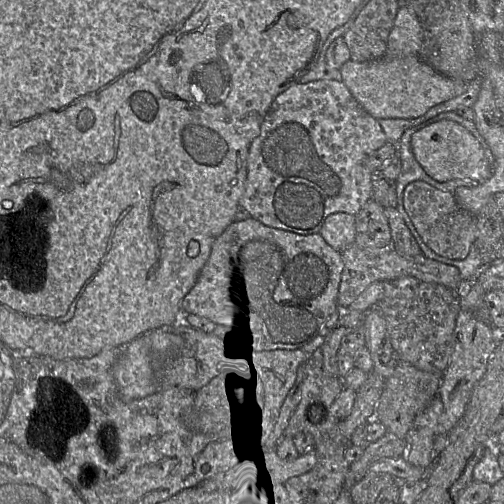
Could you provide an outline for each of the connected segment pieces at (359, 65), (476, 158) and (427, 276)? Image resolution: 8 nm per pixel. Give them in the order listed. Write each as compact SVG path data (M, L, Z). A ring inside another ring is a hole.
M401 7L389 34L387 50L382 58L357 62L351 58L340 68L343 83L363 109L376 119L417 118L430 108L448 101L468 89L469 82L437 72L422 61L419 51L423 29L411 7Z
M452 120L434 122L416 131L411 137L411 148L423 170L437 182L483 182L492 174L492 166L479 142L465 127Z
M354 244L341 252L341 254L344 267L341 274L337 304L342 311L347 310L369 285L377 281L391 281L409 276L422 282L443 285L453 291L460 283L460 272L456 267L428 259L423 255L404 257L392 248L386 250L363 250Z

